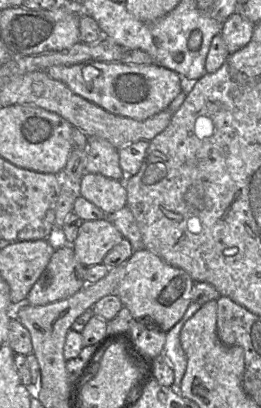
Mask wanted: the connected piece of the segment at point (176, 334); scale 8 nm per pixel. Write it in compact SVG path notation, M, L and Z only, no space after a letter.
M191 302L182 318L166 332L166 340L162 349L162 354L170 364L174 372L172 388L179 392L179 386L186 371L186 356L180 343L180 331L185 322L194 315L202 305Z

